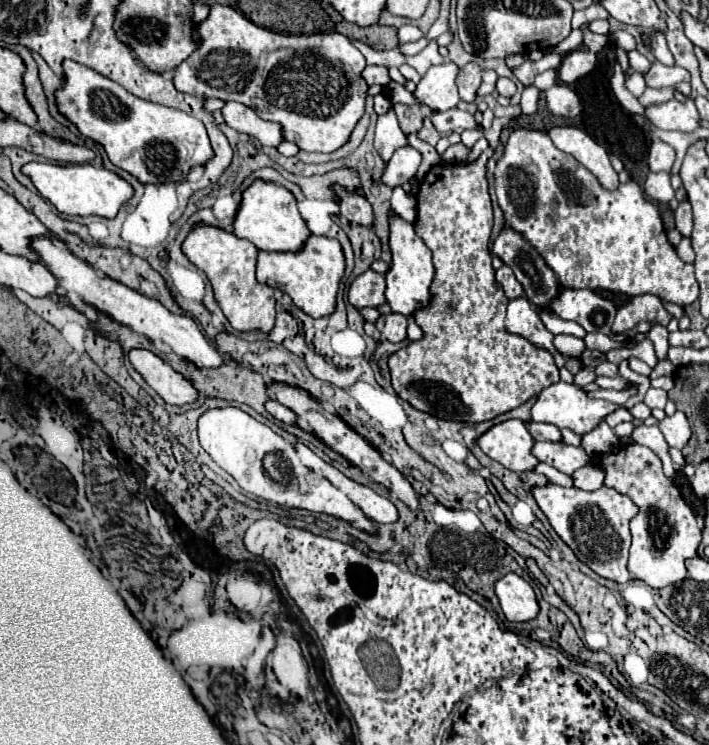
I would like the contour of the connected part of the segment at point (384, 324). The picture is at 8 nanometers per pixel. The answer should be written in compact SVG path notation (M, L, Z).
M385 314L375 322L377 330L389 340L389 342L403 342L407 340L407 318L399 314Z

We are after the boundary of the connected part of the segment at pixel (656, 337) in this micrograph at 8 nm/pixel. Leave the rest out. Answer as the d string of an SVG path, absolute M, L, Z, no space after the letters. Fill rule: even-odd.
M659 324L651 326L651 332L645 336L645 338L649 338L649 340L653 342L653 346L655 346L655 354L657 354L659 360L665 360L665 358L667 358L667 348L669 348L667 336L669 336L667 328L659 328Z

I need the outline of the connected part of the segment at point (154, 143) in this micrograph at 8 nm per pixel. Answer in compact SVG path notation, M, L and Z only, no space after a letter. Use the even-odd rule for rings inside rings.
M65 60L63 70L65 88L57 92L59 110L83 136L99 142L117 168L131 172L143 184L181 182L191 168L205 166L215 156L201 120L181 110L141 100L79 62Z

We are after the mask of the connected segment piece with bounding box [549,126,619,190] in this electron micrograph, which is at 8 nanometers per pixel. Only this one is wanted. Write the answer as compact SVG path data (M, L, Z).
M563 126L563 128L551 128L549 136L559 150L571 154L587 170L591 170L607 190L617 188L619 184L617 172L609 162L607 150L601 144L597 144L587 132L573 126Z

